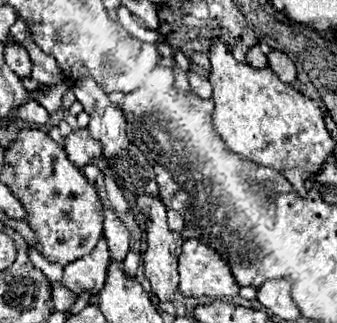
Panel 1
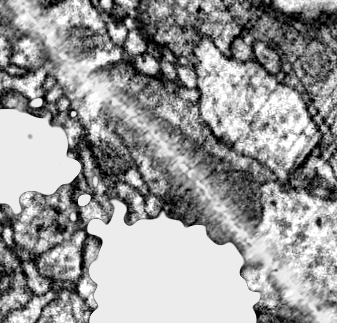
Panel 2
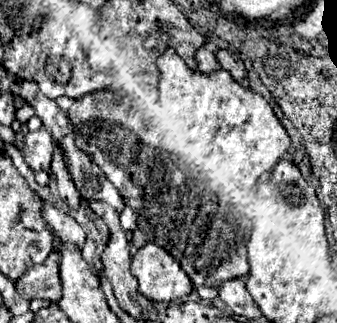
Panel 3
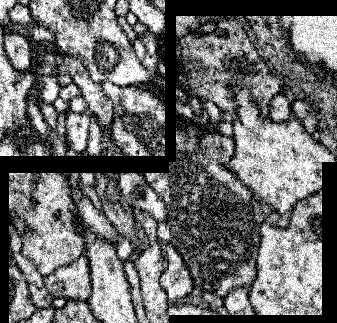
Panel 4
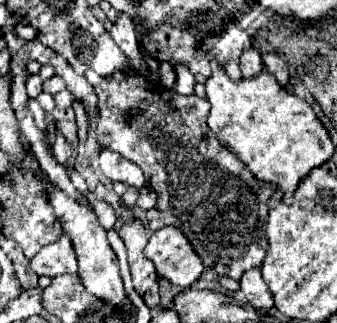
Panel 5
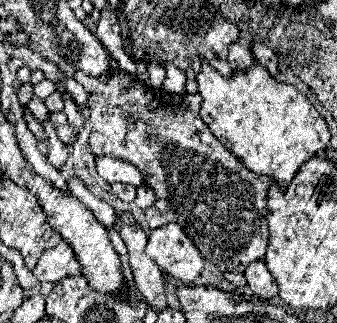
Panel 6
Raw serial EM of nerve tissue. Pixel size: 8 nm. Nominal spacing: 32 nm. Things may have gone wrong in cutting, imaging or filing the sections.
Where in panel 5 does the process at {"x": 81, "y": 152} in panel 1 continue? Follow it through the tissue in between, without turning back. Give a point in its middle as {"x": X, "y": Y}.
{"x": 65, "y": 118}

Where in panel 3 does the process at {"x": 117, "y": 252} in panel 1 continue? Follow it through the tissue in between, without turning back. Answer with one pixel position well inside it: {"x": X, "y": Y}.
{"x": 66, "y": 230}

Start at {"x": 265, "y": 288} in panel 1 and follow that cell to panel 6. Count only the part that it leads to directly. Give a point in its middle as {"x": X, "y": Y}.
{"x": 260, "y": 281}

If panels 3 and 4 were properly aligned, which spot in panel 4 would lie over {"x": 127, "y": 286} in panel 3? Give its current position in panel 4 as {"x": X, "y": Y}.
{"x": 156, "y": 296}

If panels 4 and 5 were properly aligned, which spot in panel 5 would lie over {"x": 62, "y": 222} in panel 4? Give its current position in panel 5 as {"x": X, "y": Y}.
{"x": 42, "y": 200}

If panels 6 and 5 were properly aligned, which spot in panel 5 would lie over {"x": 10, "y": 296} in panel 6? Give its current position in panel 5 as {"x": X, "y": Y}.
{"x": 5, "y": 288}

